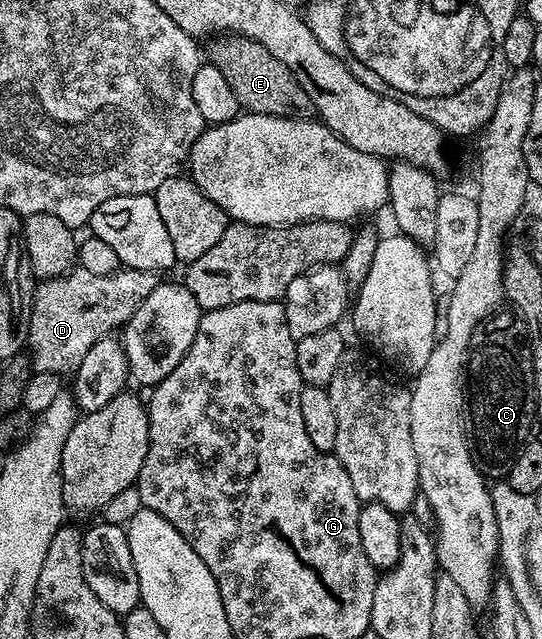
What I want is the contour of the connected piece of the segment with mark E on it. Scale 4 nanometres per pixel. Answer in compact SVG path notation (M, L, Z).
M219 35L208 40L206 45L206 60L225 75L229 87L233 87L233 95L237 95L240 110L274 117L307 119L312 116L311 100L305 95L301 83L297 83L289 67L285 67L281 59L273 59L261 43L238 35Z

